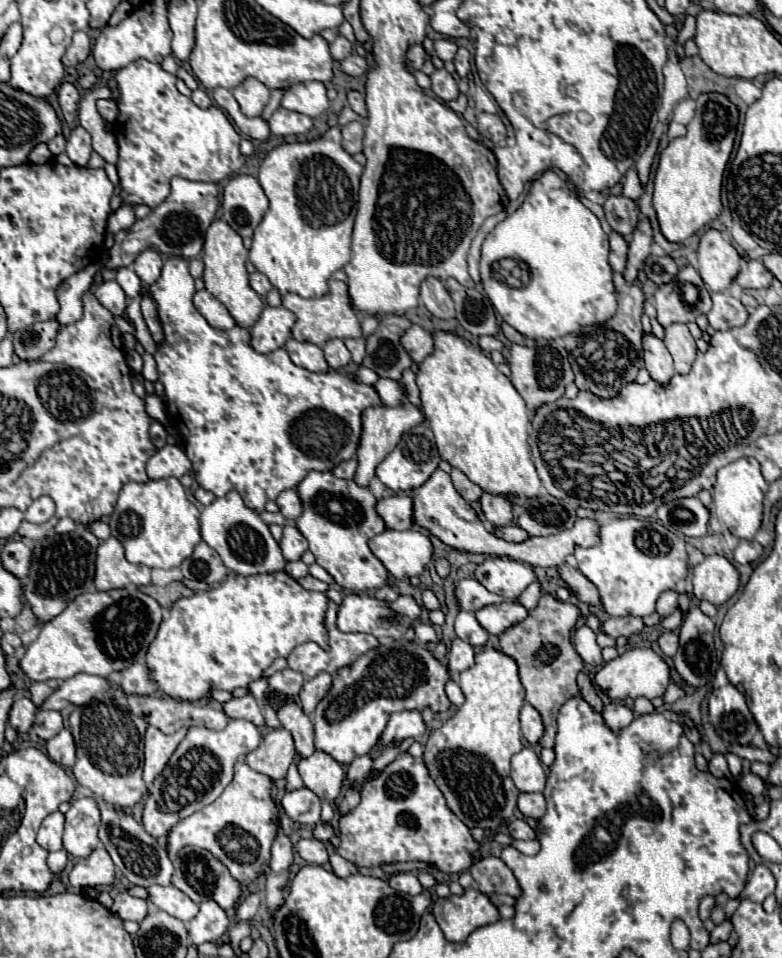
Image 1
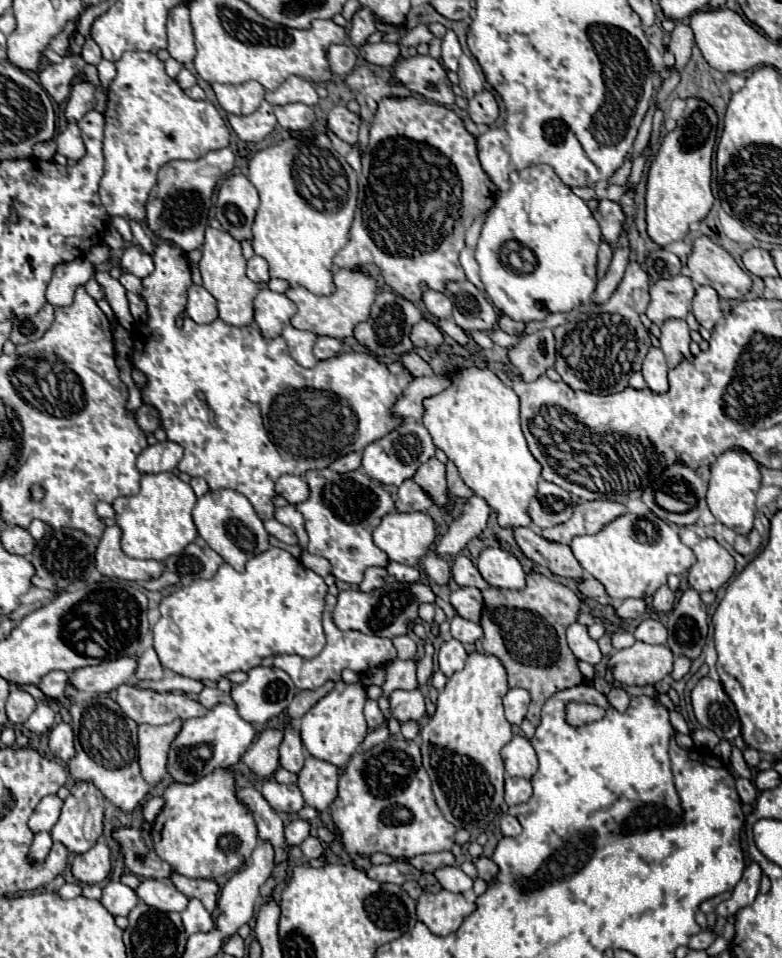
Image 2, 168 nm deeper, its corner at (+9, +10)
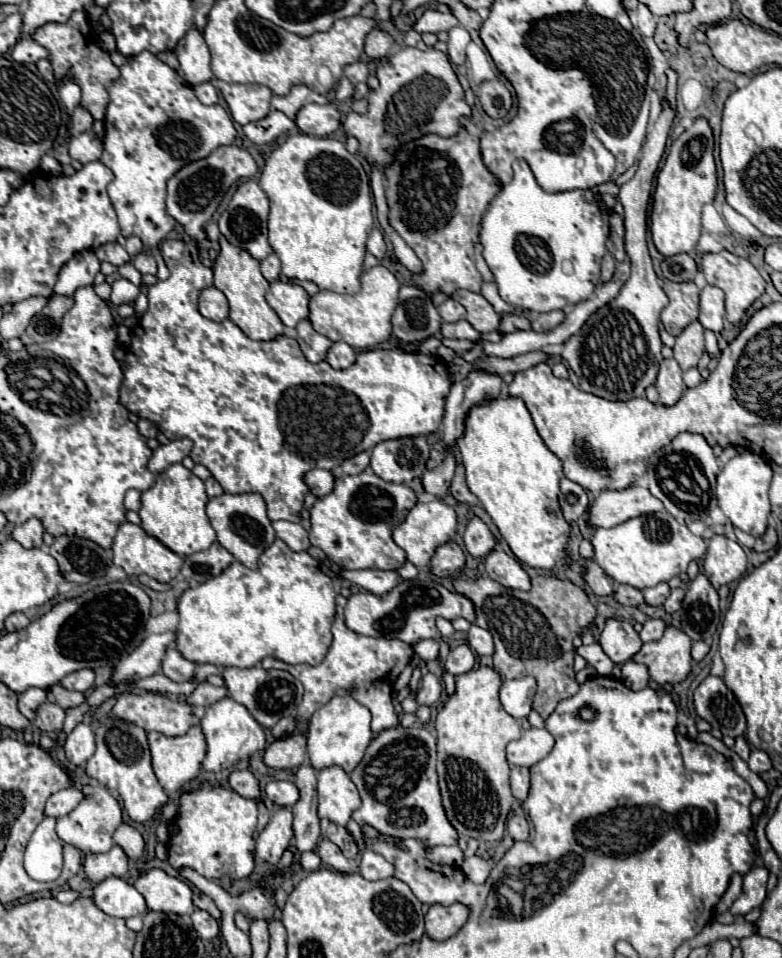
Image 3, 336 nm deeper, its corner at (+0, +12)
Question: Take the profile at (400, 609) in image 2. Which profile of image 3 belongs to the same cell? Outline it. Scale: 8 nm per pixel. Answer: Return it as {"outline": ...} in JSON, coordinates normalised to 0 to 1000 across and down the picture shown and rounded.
{"outline":[[[527,605],[527,608],[512,608],[501,618],[491,622],[481,622],[473,618],[455,618],[445,624],[442,637],[442,653],[458,662],[476,664],[476,666],[506,666],[522,672],[532,672],[542,666],[558,666],[558,645],[583,647],[596,645],[606,649],[606,630],[598,624],[591,624],[591,620],[581,620],[570,616],[558,605]]]}

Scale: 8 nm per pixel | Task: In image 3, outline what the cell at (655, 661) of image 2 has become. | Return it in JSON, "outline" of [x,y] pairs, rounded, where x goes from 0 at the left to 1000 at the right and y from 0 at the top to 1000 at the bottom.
{"outline":[[[854,653],[844,668],[824,672],[808,689],[826,693],[836,712],[864,714],[875,712],[885,699],[882,676],[885,668],[872,658]]]}

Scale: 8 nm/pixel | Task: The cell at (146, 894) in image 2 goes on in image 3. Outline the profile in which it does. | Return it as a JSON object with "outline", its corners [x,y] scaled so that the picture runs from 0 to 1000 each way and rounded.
{"outline":[[[194,906],[171,921],[171,927],[184,935],[187,946],[199,952],[220,952],[228,956],[243,956],[251,948],[246,944],[243,925],[225,914],[212,912],[205,906]]]}

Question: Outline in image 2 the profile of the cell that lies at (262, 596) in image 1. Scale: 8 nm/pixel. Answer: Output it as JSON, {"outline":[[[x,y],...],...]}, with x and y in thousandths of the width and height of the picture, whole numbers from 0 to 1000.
{"outline":[[[344,572],[316,587],[313,597],[301,597],[293,589],[283,589],[277,599],[267,605],[249,605],[203,630],[206,645],[196,653],[196,676],[211,699],[249,710],[280,710],[301,699],[321,699],[336,687],[352,683],[382,683],[390,687],[405,685],[416,674],[416,660],[410,641],[416,633],[418,610],[413,603],[375,582],[367,574]]]}

